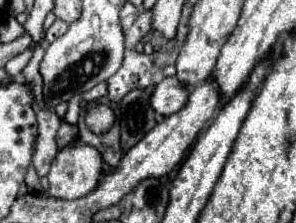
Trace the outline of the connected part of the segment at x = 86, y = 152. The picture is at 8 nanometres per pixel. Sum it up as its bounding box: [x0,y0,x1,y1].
[48,144,104,198]

